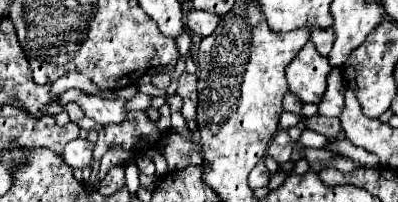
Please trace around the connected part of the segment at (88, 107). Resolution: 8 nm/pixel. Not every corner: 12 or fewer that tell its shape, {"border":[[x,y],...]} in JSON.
{"border":[[135,85],[117,91],[115,99],[87,95],[79,89],[59,94],[72,101],[101,125],[123,123],[125,107],[137,95]]}

